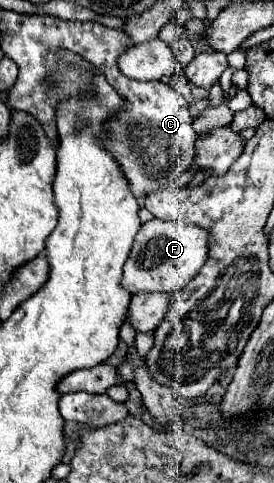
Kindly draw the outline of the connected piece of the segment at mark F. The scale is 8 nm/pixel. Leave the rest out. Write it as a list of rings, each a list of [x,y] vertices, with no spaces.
[[[153,219],[145,223],[135,237],[129,261],[123,267],[123,287],[127,287],[131,293],[175,293],[179,291],[179,287],[185,287],[205,265],[209,245],[209,231],[205,231],[203,227],[195,227],[195,223],[171,223]]]

